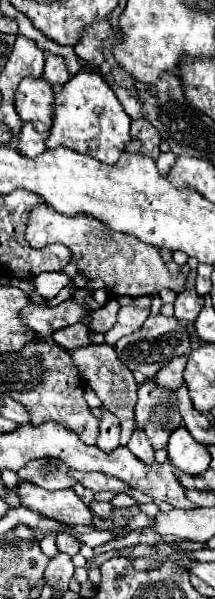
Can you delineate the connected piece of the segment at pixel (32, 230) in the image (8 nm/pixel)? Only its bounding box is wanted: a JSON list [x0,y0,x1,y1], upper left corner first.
[25,206,185,298]

